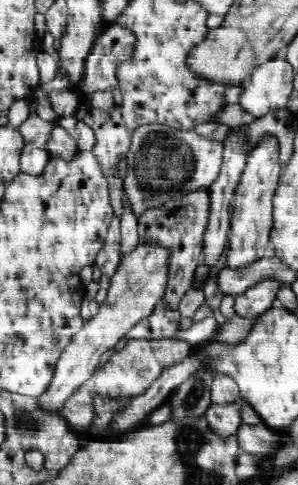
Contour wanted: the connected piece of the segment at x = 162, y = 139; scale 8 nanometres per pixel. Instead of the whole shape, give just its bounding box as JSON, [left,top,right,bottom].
[123,124,224,212]

